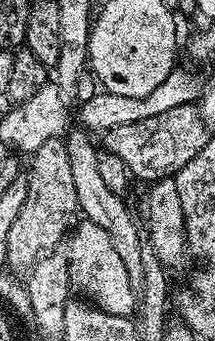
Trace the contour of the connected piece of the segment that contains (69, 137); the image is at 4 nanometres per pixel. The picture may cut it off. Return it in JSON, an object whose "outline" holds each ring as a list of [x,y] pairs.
{"outline":[[[83,127],[69,128],[66,134],[66,144],[68,146],[68,154],[70,155],[70,172],[74,179],[74,191],[78,191],[78,209],[87,220],[93,221],[98,227],[102,227],[102,231],[106,231],[106,235],[110,235],[110,243],[114,243],[114,247],[118,250],[118,255],[122,258],[122,263],[126,267],[126,275],[130,279],[130,287],[133,293],[140,294],[143,281],[143,271],[141,262],[141,252],[138,247],[138,221],[132,218],[130,210],[124,206],[125,198],[121,194],[110,191],[110,187],[106,187],[102,175],[98,175],[98,145],[92,141],[87,129]]]}

